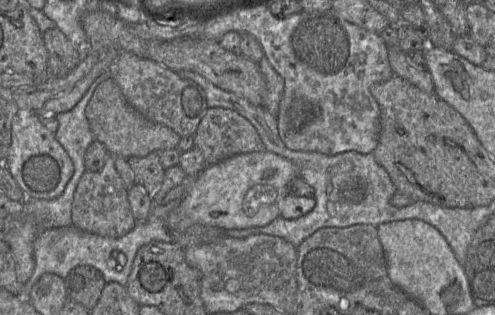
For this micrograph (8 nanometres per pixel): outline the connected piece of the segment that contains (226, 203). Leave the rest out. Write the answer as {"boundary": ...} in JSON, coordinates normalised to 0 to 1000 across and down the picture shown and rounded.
{"boundary":[[[545,479],[483,489],[416,533],[394,562],[362,660],[392,705],[448,727],[535,717],[566,686],[566,648],[582,578],[600,559],[598,527]]]}

